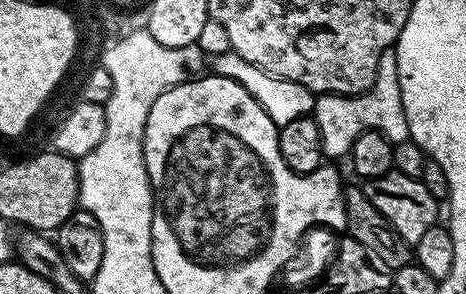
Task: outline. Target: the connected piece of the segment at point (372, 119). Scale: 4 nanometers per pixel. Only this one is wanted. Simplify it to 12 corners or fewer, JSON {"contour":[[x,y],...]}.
{"contour":[[394,48],[359,95],[319,95],[313,112],[326,157],[365,131],[410,140]]}

